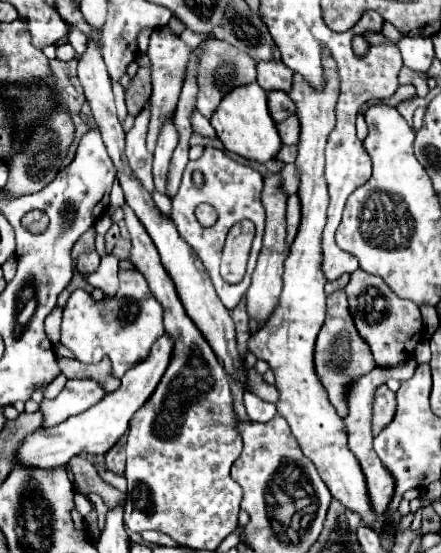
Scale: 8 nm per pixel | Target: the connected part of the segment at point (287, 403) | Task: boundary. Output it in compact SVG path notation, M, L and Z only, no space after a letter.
M323 52L323 76L325 84L323 90L315 90L301 74L293 74L291 86L291 100L297 106L297 116L301 122L301 138L299 138L299 154L297 154L297 168L301 176L299 184L299 198L301 198L301 226L297 232L295 242L291 244L291 252L285 260L285 274L283 274L283 292L277 310L271 314L269 322L249 338L249 352L257 360L265 360L275 374L275 388L279 390L277 414L283 416L291 428L291 434L297 438L299 448L303 454L317 466L321 480L327 484L329 492L335 500L339 500L347 510L361 516L361 522L379 534L397 532L401 514L399 510L387 508L385 512L377 514L369 500L369 490L365 482L365 474L347 446L345 424L337 416L335 408L327 400L323 386L313 370L313 346L315 338L325 320L325 278L321 274L321 232L327 221L327 207L329 205L328 188L325 186L323 166L325 166L325 138L335 124L335 104L339 92L339 74L337 64L331 54Z

